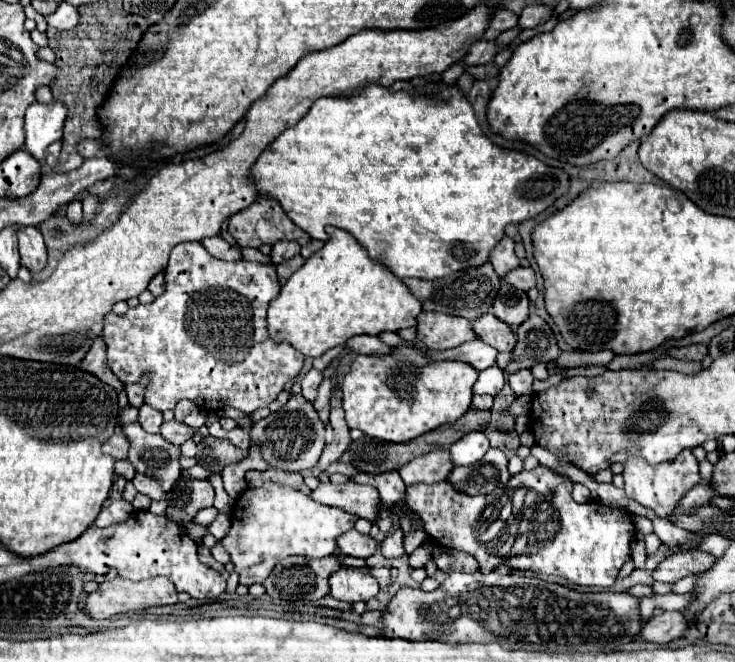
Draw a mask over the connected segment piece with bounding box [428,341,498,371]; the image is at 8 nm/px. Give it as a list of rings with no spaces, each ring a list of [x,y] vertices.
[[[468,341],[460,347],[448,349],[444,353],[430,353],[428,351],[428,357],[436,359],[436,361],[438,359],[456,359],[456,361],[472,363],[472,367],[476,367],[478,371],[496,365],[496,355],[498,355],[498,351],[484,341]]]

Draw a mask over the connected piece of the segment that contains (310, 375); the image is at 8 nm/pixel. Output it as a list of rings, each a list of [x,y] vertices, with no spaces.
[[[310,369],[310,371],[304,375],[304,379],[300,381],[300,385],[302,385],[302,395],[304,395],[310,403],[316,399],[316,389],[318,389],[320,381],[322,381],[322,373],[320,373],[318,369]]]

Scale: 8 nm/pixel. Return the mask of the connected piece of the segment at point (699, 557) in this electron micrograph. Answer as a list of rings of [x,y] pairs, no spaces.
[[[700,549],[678,551],[666,557],[654,571],[654,579],[662,583],[676,583],[682,577],[698,575],[704,569],[710,569],[716,557],[712,553],[704,553]]]

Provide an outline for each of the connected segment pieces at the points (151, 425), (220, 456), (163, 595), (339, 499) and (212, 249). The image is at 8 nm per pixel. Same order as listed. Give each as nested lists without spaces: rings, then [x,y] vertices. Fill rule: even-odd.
[[[144,403],[140,407],[140,417],[138,423],[148,431],[148,433],[158,433],[160,425],[162,425],[162,413],[156,411],[154,407],[150,407],[148,403]]]
[[[206,437],[200,443],[206,449],[206,455],[210,455],[214,461],[218,461],[220,465],[230,465],[230,463],[238,463],[244,459],[244,451],[238,449],[236,445],[232,445],[228,439],[214,439],[214,437]]]
[[[116,577],[112,581],[100,583],[98,591],[90,593],[86,599],[86,611],[96,619],[108,619],[116,613],[128,613],[136,609],[148,609],[156,605],[172,605],[178,599],[178,591],[168,577],[150,577],[144,581],[130,581],[124,577]]]
[[[354,481],[344,483],[320,483],[312,497],[324,505],[340,507],[352,515],[376,521],[380,515],[380,493],[372,485],[358,485]]]
[[[220,235],[204,239],[202,245],[216,259],[224,259],[224,261],[238,261],[238,259],[242,259],[240,257],[240,247],[230,247],[228,241],[224,241]]]

